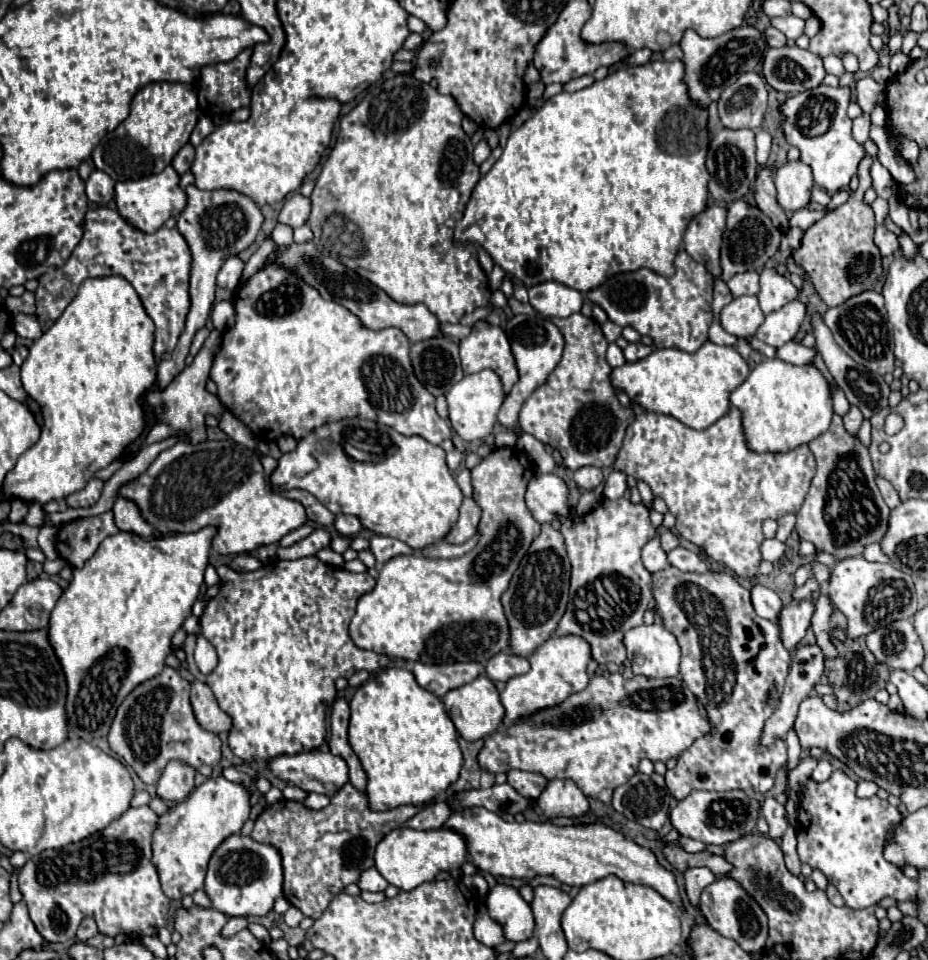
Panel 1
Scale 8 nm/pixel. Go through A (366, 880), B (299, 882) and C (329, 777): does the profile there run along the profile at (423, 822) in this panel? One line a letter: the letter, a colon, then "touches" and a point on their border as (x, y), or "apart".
A: apart
B: touches (414, 815)
C: apart

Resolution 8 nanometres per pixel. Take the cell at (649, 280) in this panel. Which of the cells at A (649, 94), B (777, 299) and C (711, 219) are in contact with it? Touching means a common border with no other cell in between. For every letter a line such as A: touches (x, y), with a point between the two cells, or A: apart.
A: touches (636, 270)
B: apart
C: touches (697, 261)

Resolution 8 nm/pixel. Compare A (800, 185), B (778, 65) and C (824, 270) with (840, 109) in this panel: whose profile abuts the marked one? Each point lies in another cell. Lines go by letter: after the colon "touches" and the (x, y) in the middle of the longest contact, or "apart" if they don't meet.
A: touches (811, 170)
B: touches (808, 88)
C: touches (859, 163)

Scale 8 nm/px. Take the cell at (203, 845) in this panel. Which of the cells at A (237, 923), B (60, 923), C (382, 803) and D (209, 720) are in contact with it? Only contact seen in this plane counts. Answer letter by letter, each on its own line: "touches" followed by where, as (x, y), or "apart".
A: apart
B: touches (153, 864)
C: apart
D: apart

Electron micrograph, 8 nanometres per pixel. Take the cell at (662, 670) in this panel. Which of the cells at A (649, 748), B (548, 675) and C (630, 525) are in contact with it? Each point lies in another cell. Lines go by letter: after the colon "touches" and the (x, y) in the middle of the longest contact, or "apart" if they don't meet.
A: touches (655, 677)
B: apart
C: touches (622, 641)

